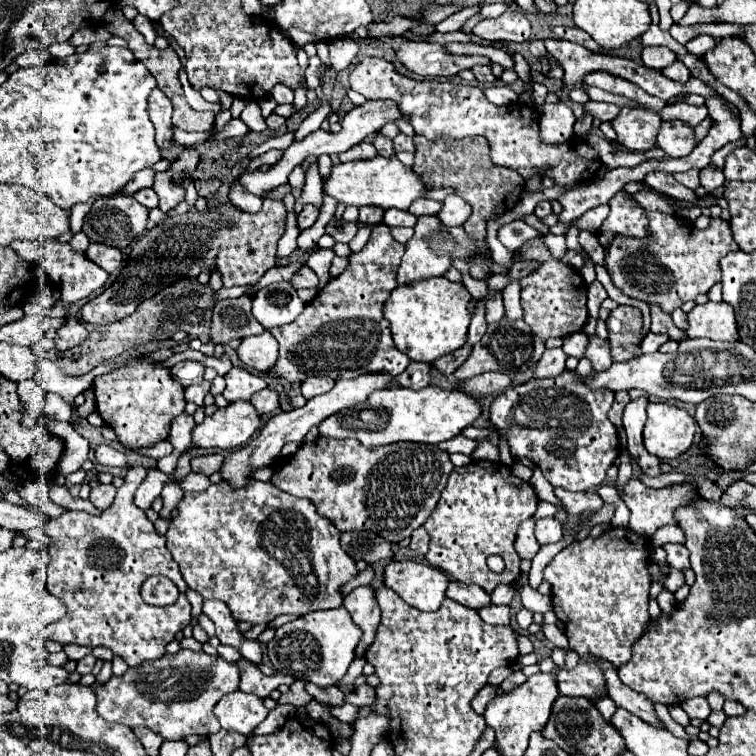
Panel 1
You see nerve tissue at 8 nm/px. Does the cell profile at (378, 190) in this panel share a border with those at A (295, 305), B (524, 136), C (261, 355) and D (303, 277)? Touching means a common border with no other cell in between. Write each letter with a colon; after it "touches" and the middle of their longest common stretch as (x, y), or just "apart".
A: apart
B: apart
C: apart
D: apart

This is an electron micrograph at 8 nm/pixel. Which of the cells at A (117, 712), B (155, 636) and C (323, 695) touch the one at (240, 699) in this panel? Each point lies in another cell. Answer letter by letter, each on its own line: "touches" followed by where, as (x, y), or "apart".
A: touches (217, 702)
B: apart
C: apart

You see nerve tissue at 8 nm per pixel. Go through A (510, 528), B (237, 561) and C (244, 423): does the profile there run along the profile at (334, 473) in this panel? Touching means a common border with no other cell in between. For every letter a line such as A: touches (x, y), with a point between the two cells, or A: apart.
A: touches (439, 497)
B: touches (310, 501)
C: apart

